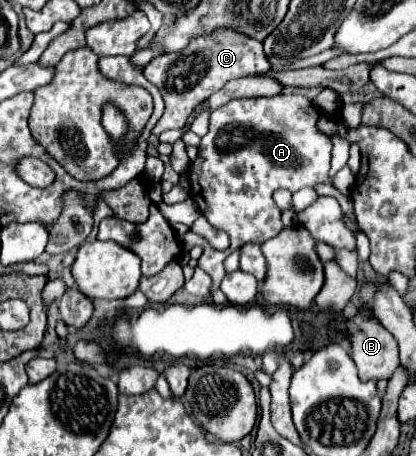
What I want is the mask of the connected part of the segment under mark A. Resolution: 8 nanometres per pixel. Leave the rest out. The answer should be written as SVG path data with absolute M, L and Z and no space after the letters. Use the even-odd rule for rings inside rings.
M279 93L275 97L249 97L249 99L233 99L227 105L215 109L209 119L209 133L201 139L199 155L191 165L189 171L189 195L197 203L199 211L207 217L209 225L217 231L225 231L231 239L231 245L225 251L217 251L208 241L200 235L188 231L179 236L184 252L199 246L203 248L203 255L199 259L199 267L213 279L215 293L221 285L221 279L225 275L223 259L237 251L243 243L263 243L271 237L275 237L283 223L279 219L279 207L273 201L273 191L287 189L291 193L303 189L303 187L317 187L319 183L329 181L329 169L331 169L331 139L319 131L317 127L319 111L313 107L313 103L303 95L285 95Z

